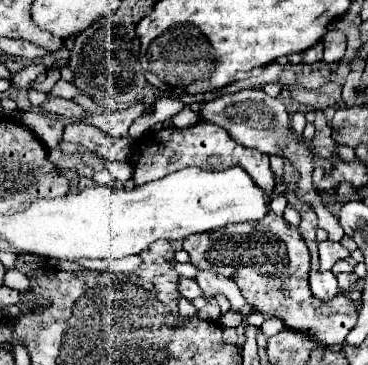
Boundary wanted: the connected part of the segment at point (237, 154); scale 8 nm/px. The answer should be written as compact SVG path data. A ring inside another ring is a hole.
M199 120L195 126L191 126L187 130L163 128L159 132L147 134L145 138L139 140L137 150L135 150L135 154L131 154L129 160L133 162L133 168L135 168L135 174L133 174L135 184L159 180L159 178L163 178L163 174L171 174L171 172L187 168L187 166L197 166L203 170L223 170L223 168L231 168L231 166L241 166L245 172L249 172L249 176L257 184L261 184L261 188L265 192L271 192L271 182L275 182L267 156L263 156L261 152L255 152L255 148L245 148L245 146L237 144L227 134L225 128L211 124L207 120Z

